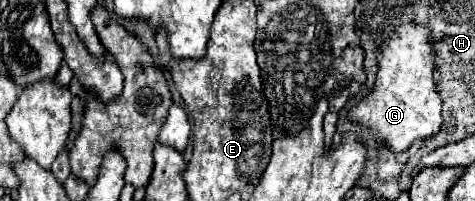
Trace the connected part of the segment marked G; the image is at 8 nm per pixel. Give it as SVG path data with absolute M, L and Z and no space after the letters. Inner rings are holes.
M402 22L382 44L374 88L354 108L348 118L378 132L382 142L402 152L418 138L436 134L442 126L442 98L436 90L436 64L430 44L430 30L416 22Z

